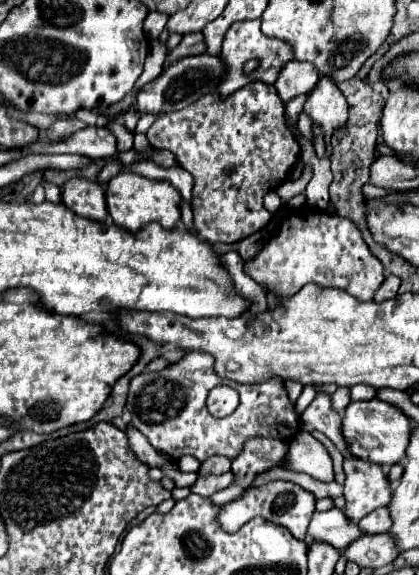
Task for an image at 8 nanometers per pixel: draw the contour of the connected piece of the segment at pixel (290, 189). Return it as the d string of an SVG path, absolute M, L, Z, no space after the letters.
M304 165L302 175L300 175L298 179L286 179L286 181L276 189L276 193L280 195L280 199L282 199L284 203L288 203L292 197L304 193L304 189L306 189L306 185L308 185L310 179L312 179L312 165Z

